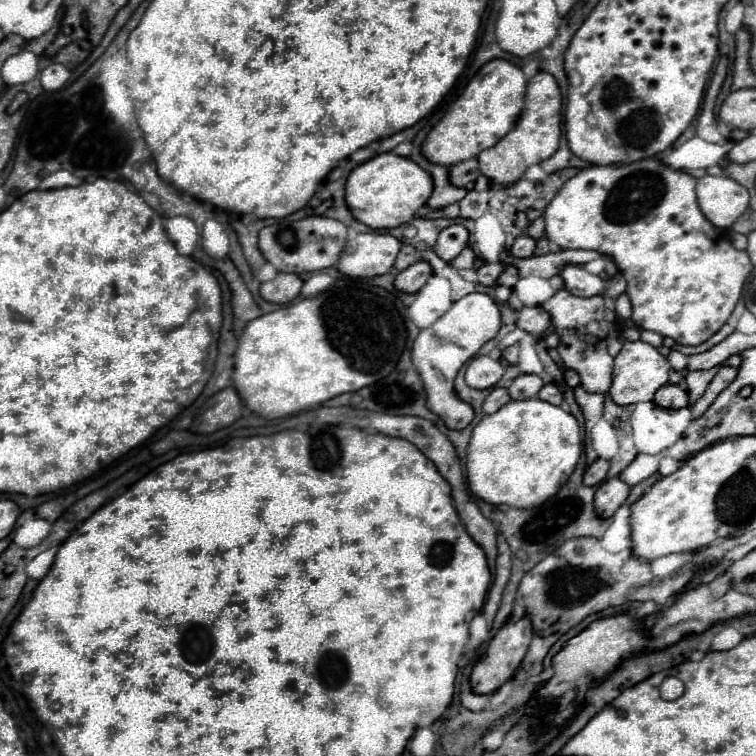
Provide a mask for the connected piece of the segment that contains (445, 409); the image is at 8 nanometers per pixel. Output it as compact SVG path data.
M470 293L452 307L428 329L422 329L412 345L412 363L426 389L426 407L436 413L448 429L466 429L474 419L474 409L454 391L454 379L460 367L472 359L478 349L490 341L500 329L498 305L486 293Z

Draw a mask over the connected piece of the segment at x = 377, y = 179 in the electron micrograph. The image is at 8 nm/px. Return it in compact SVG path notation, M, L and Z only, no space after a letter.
M394 153L376 155L352 169L346 181L344 199L356 221L370 229L392 229L408 223L414 213L426 205L432 193L432 177L414 161Z

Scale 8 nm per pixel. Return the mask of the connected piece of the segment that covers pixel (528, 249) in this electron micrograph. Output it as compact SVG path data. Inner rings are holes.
M522 235L522 237L518 237L518 239L514 241L514 245L510 247L510 255L512 255L512 257L518 257L518 259L526 259L526 257L532 257L534 247L536 247L536 241L534 241L532 237Z

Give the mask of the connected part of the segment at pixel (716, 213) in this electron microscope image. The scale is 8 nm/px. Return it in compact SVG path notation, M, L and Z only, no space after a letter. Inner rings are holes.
M724 175L700 177L696 195L700 211L718 229L732 229L736 219L748 209L750 201L746 187Z

